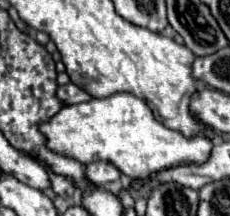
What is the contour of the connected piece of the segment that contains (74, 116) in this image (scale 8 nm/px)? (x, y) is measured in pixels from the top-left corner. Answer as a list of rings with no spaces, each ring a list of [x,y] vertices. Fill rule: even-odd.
[[[116,93],[106,99],[92,99],[78,105],[68,105],[56,113],[40,131],[48,139],[48,147],[66,157],[88,165],[92,161],[114,163],[132,179],[148,179],[162,169],[172,169],[188,163],[206,163],[212,151],[212,139],[204,135],[184,137],[180,131],[164,127],[154,119],[150,107],[128,93]]]

